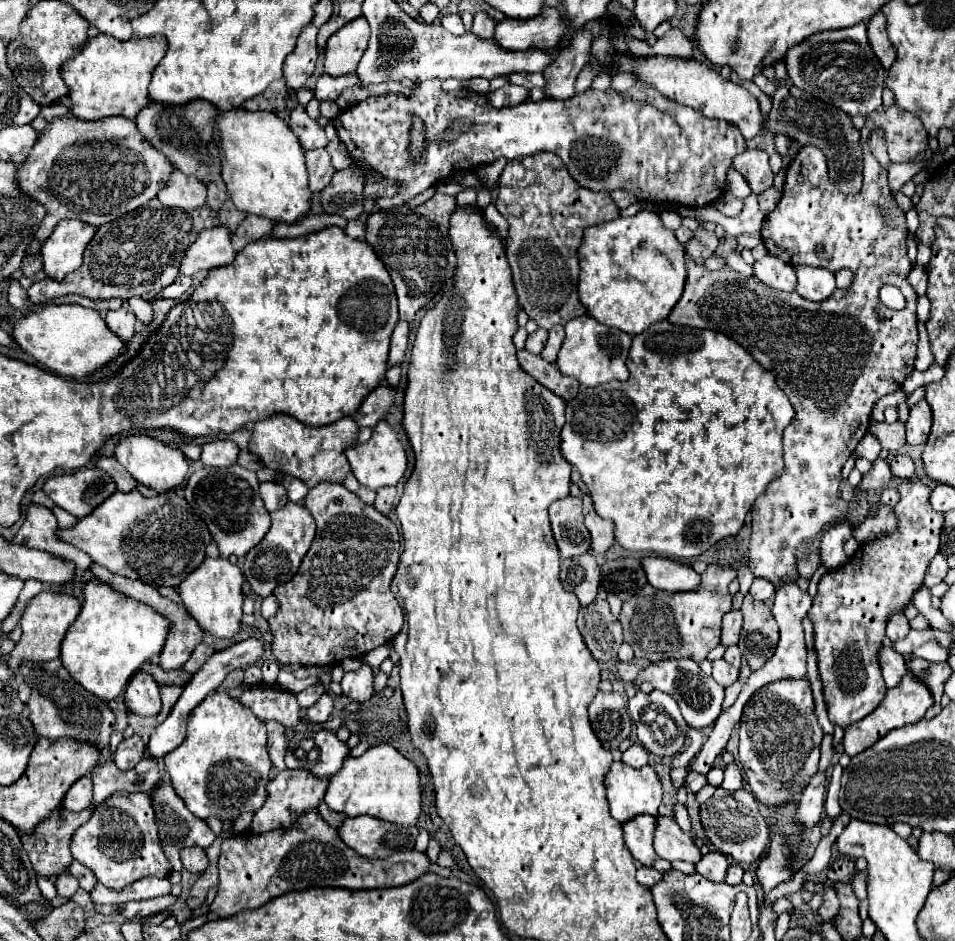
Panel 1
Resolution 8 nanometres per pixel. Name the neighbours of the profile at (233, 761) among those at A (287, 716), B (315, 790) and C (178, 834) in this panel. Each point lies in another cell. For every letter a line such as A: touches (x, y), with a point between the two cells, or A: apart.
A: touches (251, 710)
B: touches (265, 792)
C: touches (182, 799)

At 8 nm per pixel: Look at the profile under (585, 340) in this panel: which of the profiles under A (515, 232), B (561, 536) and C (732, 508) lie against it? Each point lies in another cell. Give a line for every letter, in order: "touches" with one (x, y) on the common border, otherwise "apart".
A: touches (574, 317)
B: apart
C: touches (625, 364)

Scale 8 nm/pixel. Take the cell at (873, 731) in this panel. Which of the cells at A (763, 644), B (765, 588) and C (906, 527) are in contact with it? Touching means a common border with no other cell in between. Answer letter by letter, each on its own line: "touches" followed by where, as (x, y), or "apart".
A: apart
B: apart
C: touches (869, 714)

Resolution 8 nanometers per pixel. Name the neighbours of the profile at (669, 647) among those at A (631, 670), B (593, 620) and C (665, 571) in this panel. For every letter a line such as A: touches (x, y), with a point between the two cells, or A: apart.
A: touches (643, 658)
B: touches (621, 628)
C: touches (676, 592)

